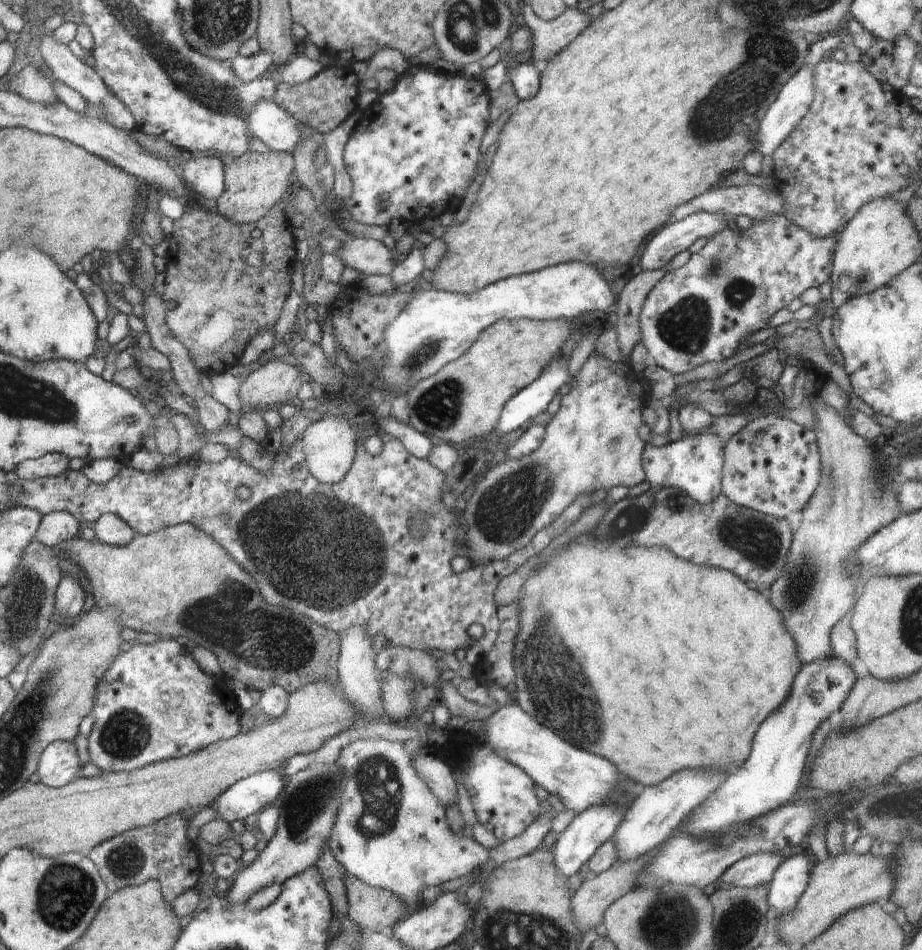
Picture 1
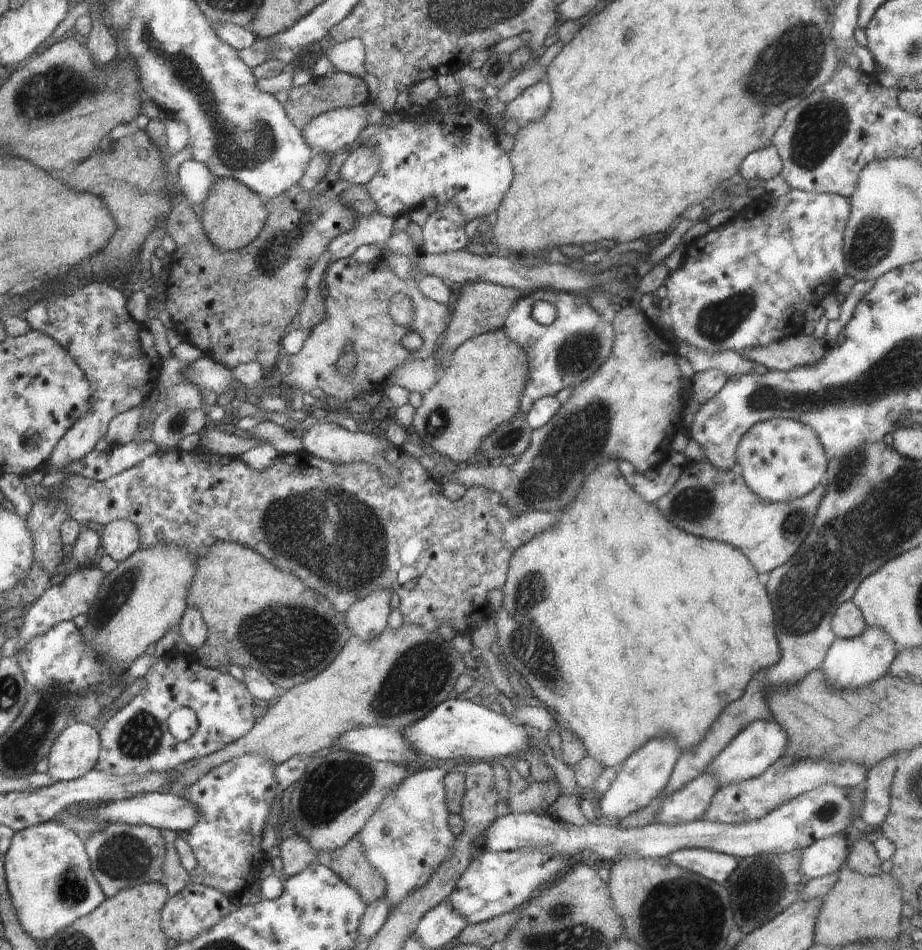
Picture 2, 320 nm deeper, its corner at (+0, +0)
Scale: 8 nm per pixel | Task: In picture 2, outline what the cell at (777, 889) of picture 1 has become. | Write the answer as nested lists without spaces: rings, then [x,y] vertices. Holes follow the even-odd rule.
[[[844,833],[813,841],[801,850],[801,869],[808,879],[834,875],[844,868],[849,855],[848,838]]]

